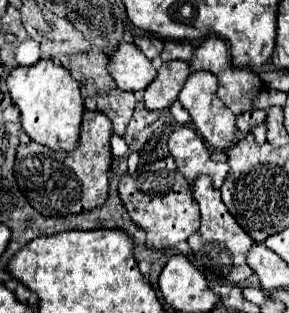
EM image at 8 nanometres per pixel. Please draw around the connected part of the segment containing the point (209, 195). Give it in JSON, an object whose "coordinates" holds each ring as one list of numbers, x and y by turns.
{"coordinates":[[200,176,194,182,194,198,200,206,200,228,196,234,192,234,188,238,188,244,192,248,192,262,194,266,208,278,208,280,228,280,230,284,242,284,252,276,252,268,246,262,246,254,248,250,252,250,252,246,256,242,252,242,252,238,248,238,248,234,242,230,242,226,238,226,238,222,232,218,232,214,226,210,220,192,212,188,212,182,208,176]]}

